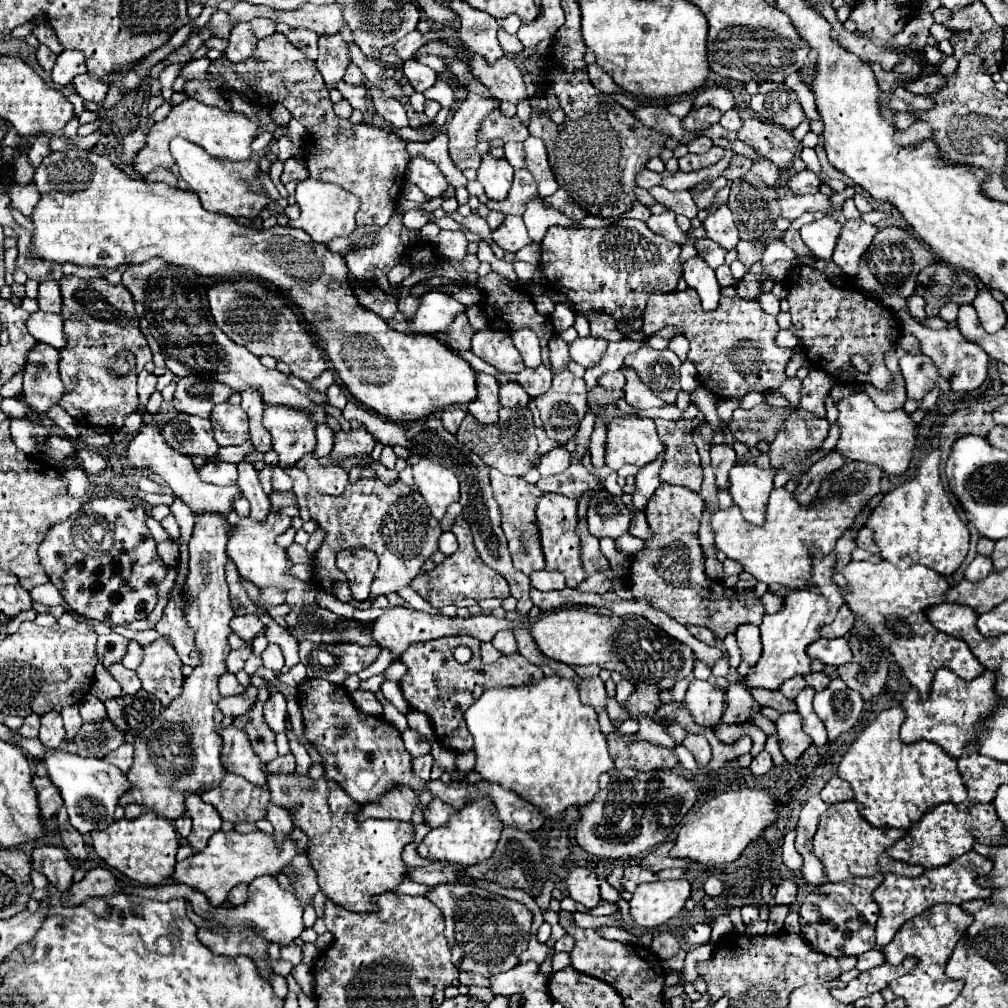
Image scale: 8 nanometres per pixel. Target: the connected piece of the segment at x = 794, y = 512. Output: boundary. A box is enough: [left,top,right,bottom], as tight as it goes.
[712,459,884,589]

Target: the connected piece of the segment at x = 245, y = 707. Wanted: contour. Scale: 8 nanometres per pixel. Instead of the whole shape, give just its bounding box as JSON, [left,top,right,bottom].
[218,685,258,717]

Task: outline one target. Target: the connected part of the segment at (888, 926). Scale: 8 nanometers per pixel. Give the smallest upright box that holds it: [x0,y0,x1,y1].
[874,853,992,947]

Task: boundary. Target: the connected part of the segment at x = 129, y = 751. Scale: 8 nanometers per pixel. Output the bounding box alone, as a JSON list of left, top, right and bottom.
[106,745,134,773]

